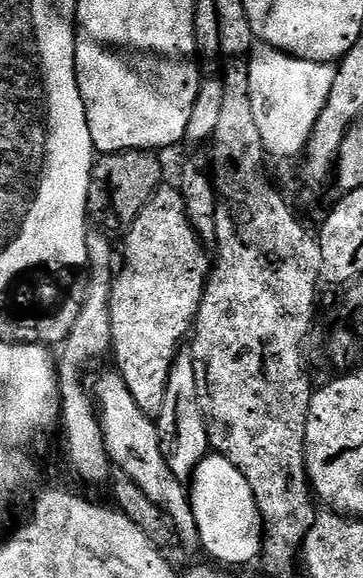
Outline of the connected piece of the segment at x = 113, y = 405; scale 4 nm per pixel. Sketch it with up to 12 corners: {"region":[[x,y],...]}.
{"region":[[113,367],[88,380],[113,467],[198,548],[187,485]]}

